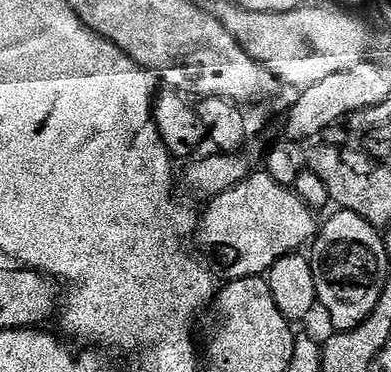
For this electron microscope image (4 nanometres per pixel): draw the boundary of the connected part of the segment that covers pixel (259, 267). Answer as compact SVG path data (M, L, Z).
M263 169L248 175L233 189L216 195L206 206L207 212L202 212L199 230L195 232L193 243L204 260L212 259L213 262L219 263L218 274L223 274L224 280L227 281L254 275L266 276L272 265L281 261L281 257L302 252L317 234L316 212L307 207L305 201L301 201L301 197L295 194L292 188L277 185L277 181L273 181L273 177L269 177Z

